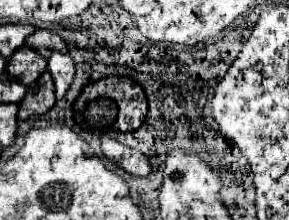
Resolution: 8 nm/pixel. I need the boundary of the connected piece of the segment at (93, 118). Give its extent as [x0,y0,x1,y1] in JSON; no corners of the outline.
[73,75,147,135]

